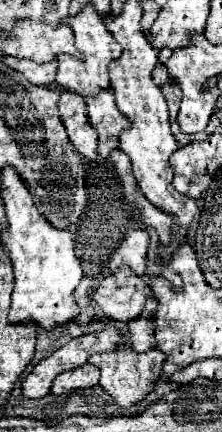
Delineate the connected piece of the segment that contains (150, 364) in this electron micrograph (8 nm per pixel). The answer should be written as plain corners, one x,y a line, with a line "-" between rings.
121,344
113,352
93,354
93,358
89,358
89,362
101,370
99,386
111,396
111,400
121,408
129,408
129,406
139,404
147,394
153,392
155,382
161,378
161,366
165,362
165,354
159,352
157,348
147,354
137,354
129,346

